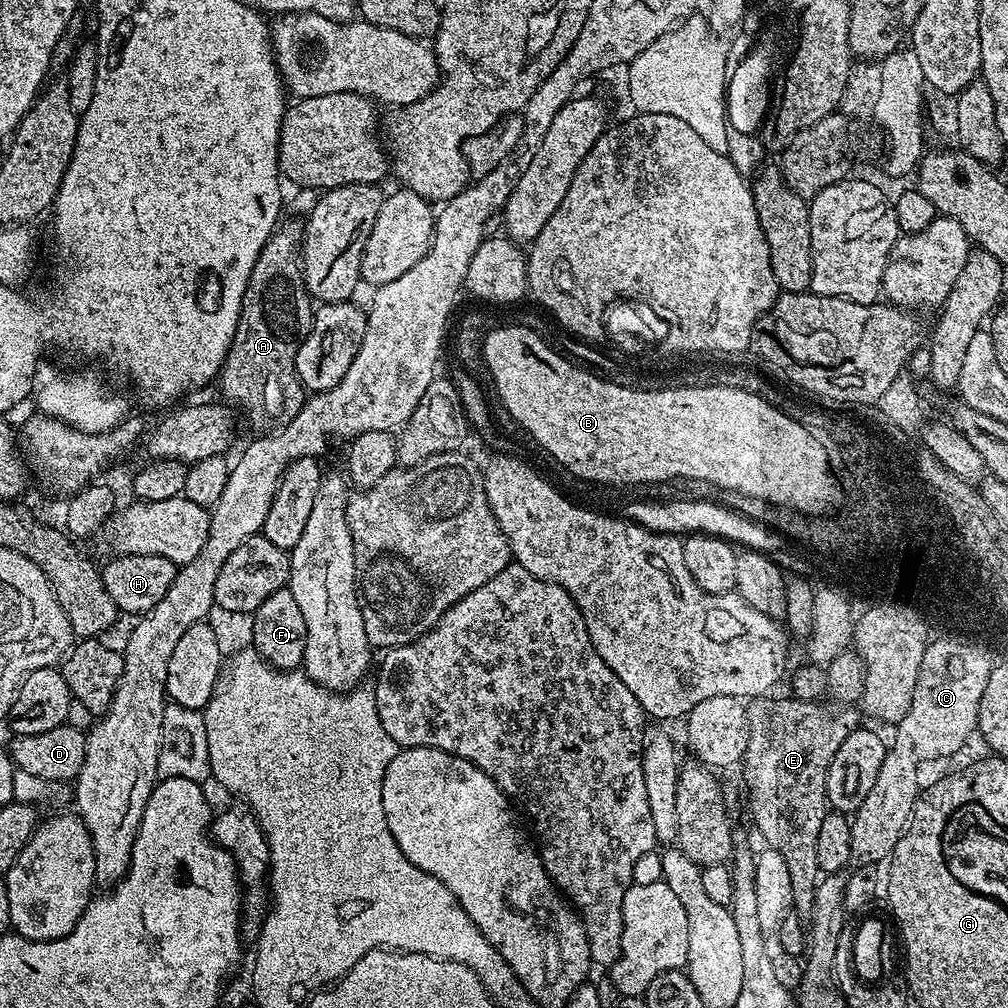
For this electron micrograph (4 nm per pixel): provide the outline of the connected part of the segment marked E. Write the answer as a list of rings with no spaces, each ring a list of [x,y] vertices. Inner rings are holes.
[[[756,698],[750,704],[748,745],[742,761],[744,784],[748,787],[752,820],[756,823],[761,838],[764,839],[763,843],[767,847],[778,850],[778,854],[782,854],[782,859],[790,869],[792,908],[797,916],[808,918],[812,914],[816,885],[818,877],[821,875],[818,866],[818,830],[822,830],[822,822],[830,814],[824,794],[824,775],[828,772],[834,754],[838,754],[838,746],[842,746],[842,742],[846,742],[846,738],[855,728],[861,727],[861,713],[859,711],[856,713],[852,709],[855,707],[852,706],[828,709],[824,702],[814,700],[768,699],[772,698]]]

